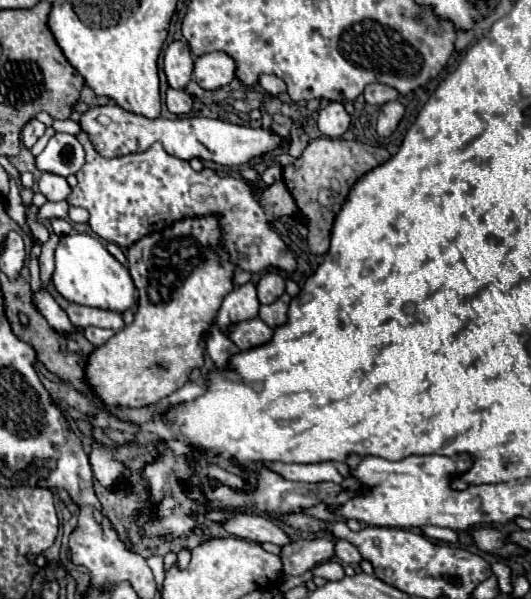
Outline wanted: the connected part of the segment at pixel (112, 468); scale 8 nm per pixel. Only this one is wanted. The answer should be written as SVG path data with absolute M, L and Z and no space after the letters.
M96 445L92 449L92 453L90 453L90 465L92 465L94 477L104 487L110 487L118 479L118 475L126 475L124 465L118 463L118 461L114 461L112 455L106 449L102 449L100 445Z

